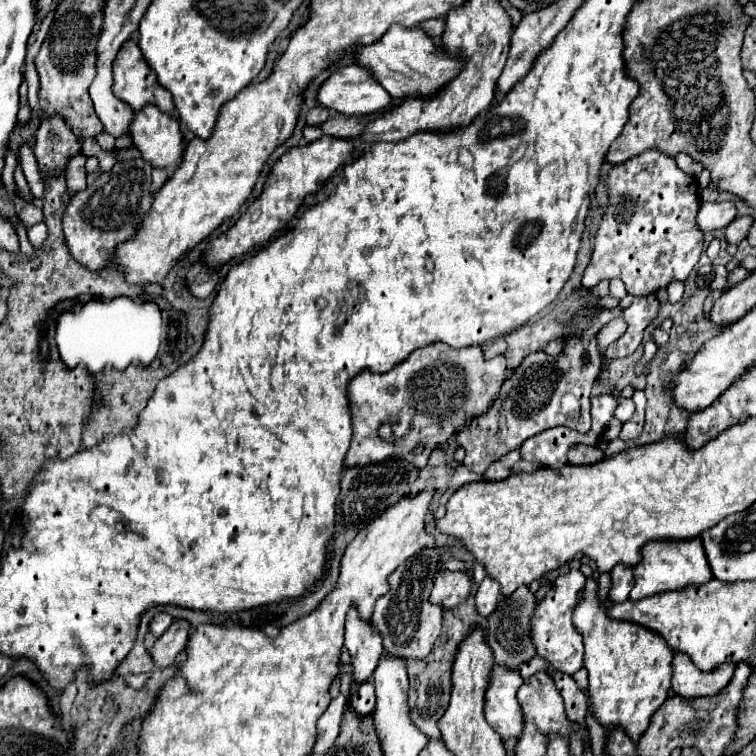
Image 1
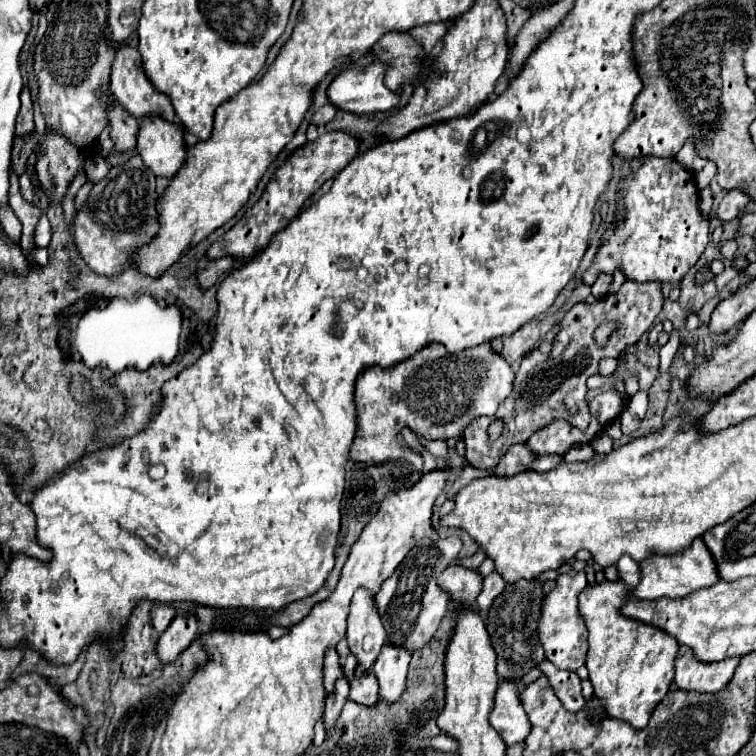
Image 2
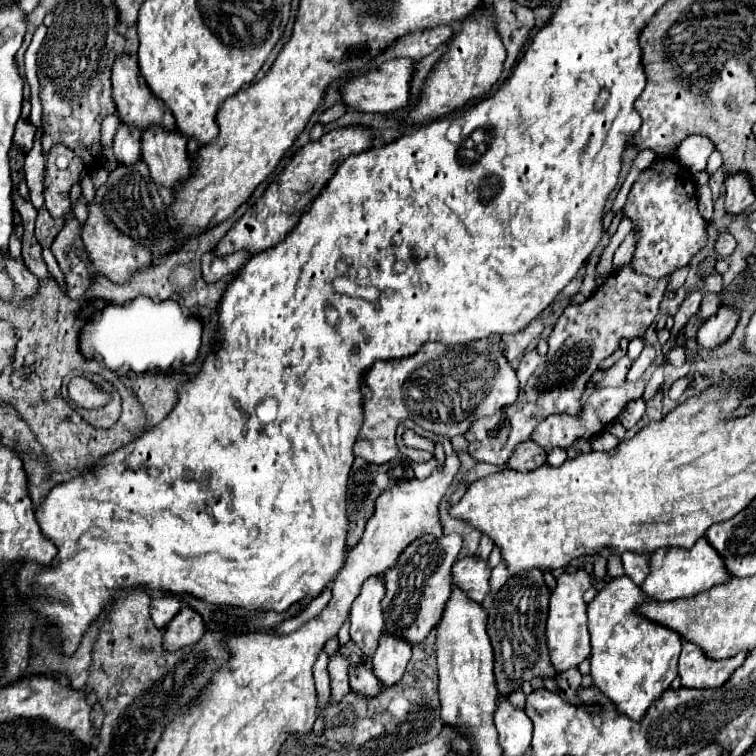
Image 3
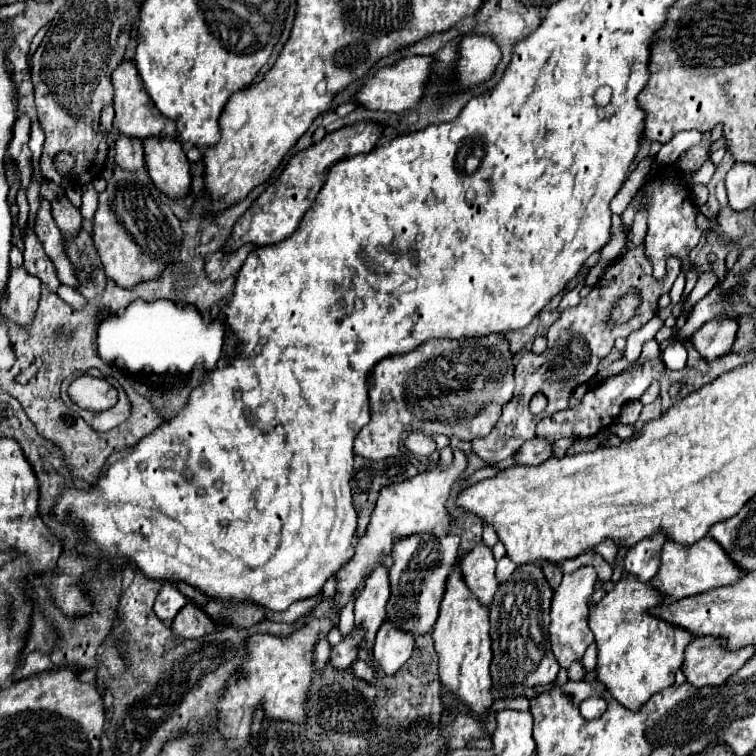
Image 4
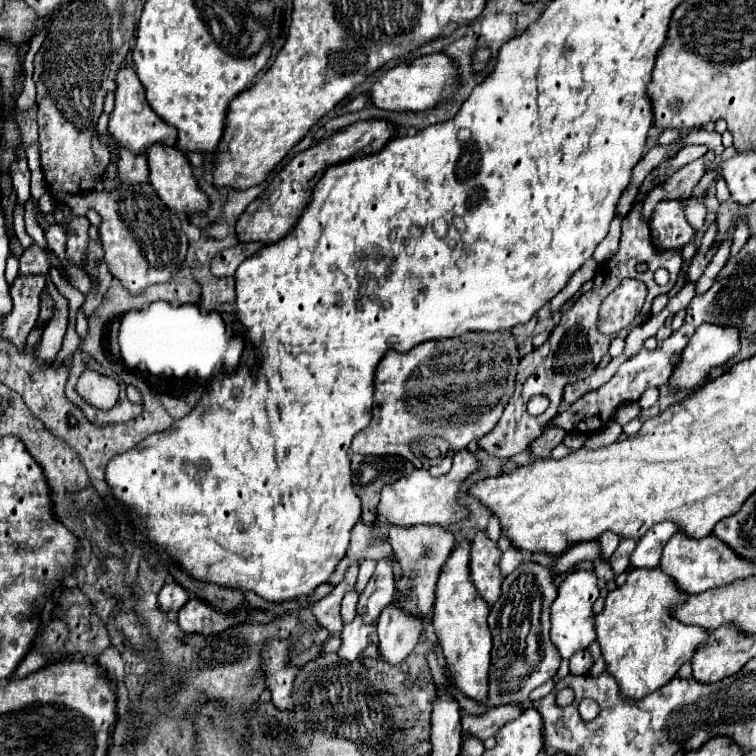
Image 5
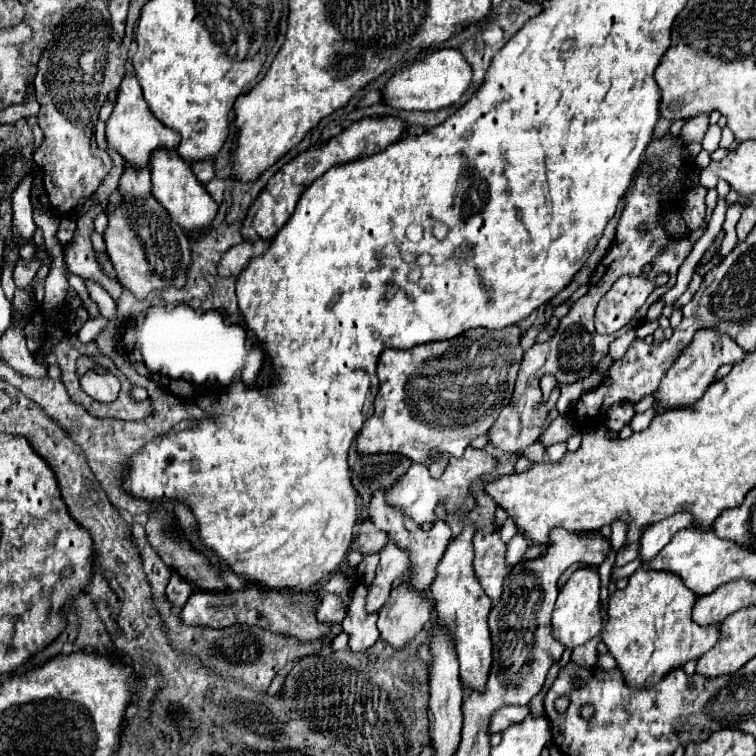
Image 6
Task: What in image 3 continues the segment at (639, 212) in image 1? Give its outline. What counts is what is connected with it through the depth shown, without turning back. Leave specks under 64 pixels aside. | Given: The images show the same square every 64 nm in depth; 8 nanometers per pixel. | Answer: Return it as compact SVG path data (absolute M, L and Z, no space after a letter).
M656 158L640 174L628 194L624 214L634 220L634 226L640 228L640 242L632 256L632 264L638 272L652 278L662 278L686 266L706 244L706 226L698 212L694 178L676 160Z

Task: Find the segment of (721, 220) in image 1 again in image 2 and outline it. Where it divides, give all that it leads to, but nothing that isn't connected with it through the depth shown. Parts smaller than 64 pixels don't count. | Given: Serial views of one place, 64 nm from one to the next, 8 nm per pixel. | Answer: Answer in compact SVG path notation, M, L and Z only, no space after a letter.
M732 188L720 202L720 208L718 208L718 218L720 220L732 220L736 218L744 208L746 204L750 202L750 196L746 192L742 192L740 188Z

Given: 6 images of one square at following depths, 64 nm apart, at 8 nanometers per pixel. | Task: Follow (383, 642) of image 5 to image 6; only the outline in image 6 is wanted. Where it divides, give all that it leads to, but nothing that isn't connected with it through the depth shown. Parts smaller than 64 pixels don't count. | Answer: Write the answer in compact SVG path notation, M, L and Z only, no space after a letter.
M406 574L400 586L390 592L388 602L378 612L380 636L384 642L396 648L402 648L410 640L414 640L414 636L432 618L434 610L428 592L416 590L414 584L408 584L408 580L412 580L410 574Z

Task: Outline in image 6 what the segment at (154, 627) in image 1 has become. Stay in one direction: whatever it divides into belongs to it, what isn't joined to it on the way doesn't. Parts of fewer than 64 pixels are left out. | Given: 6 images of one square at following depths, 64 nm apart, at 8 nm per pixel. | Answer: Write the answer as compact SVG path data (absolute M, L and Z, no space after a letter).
M172 572L172 578L170 578L170 584L166 588L166 594L168 598L172 600L172 604L176 608L182 608L188 600L188 596L194 592L194 584L184 580L182 576L178 576L178 572Z

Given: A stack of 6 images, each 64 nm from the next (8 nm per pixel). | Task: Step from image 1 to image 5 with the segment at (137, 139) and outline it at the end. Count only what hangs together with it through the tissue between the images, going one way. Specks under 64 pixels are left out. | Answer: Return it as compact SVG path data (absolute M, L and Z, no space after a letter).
M152 144L152 148L148 148L148 152L146 152L146 158L148 158L148 168L150 168L150 184L154 186L160 200L172 212L188 218L192 214L204 214L210 208L210 200L200 190L200 186L192 174L192 166L190 166L188 158L176 146Z

